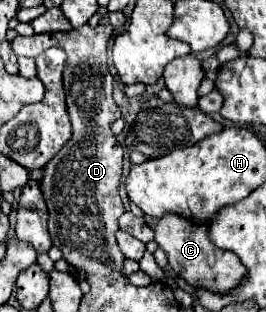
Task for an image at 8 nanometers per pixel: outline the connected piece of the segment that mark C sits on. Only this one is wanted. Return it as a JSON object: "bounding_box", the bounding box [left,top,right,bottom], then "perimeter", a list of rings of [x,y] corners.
{"bounding_box":[143,213,245,293],"perimeter":[[[165,213],[161,221],[149,221],[149,217],[143,219],[155,231],[155,243],[167,253],[173,271],[179,277],[183,277],[189,285],[203,285],[213,291],[225,293],[237,287],[239,281],[243,279],[245,275],[243,263],[231,251],[219,249],[211,243],[211,239],[207,237],[207,225],[193,225],[191,221],[185,221],[185,217],[177,217],[177,213]]]}

